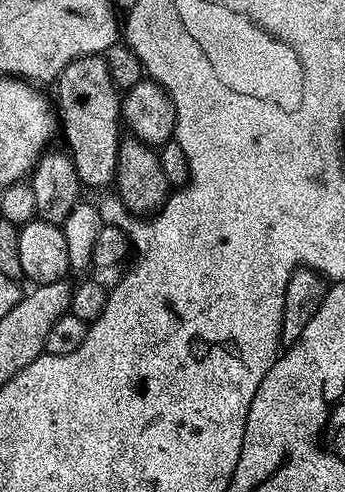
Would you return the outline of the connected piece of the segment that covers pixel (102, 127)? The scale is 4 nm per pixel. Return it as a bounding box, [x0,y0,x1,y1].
[57,55,121,188]

